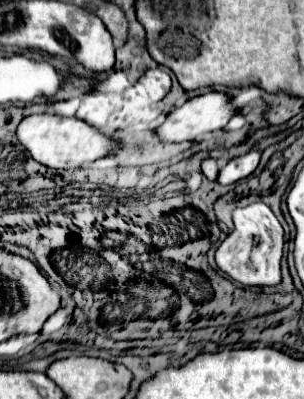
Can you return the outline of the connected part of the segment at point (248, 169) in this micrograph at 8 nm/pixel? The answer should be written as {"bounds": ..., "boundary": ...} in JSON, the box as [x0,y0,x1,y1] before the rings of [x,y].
{"bounds":[217,150,261,186],"boundary":[[[249,150],[247,154],[229,160],[223,166],[223,170],[219,172],[217,182],[223,184],[223,186],[227,186],[227,184],[233,184],[233,182],[237,182],[241,178],[247,178],[257,168],[259,160],[261,160],[261,152],[259,150]]]}

